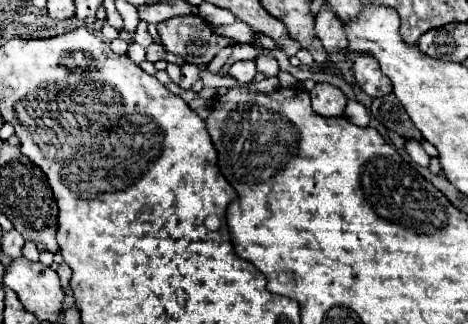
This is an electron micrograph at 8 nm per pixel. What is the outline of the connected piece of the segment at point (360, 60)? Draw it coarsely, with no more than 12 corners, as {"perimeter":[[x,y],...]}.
{"perimeter":[[356,56],[352,70],[362,92],[380,98],[390,80],[370,56]]}

